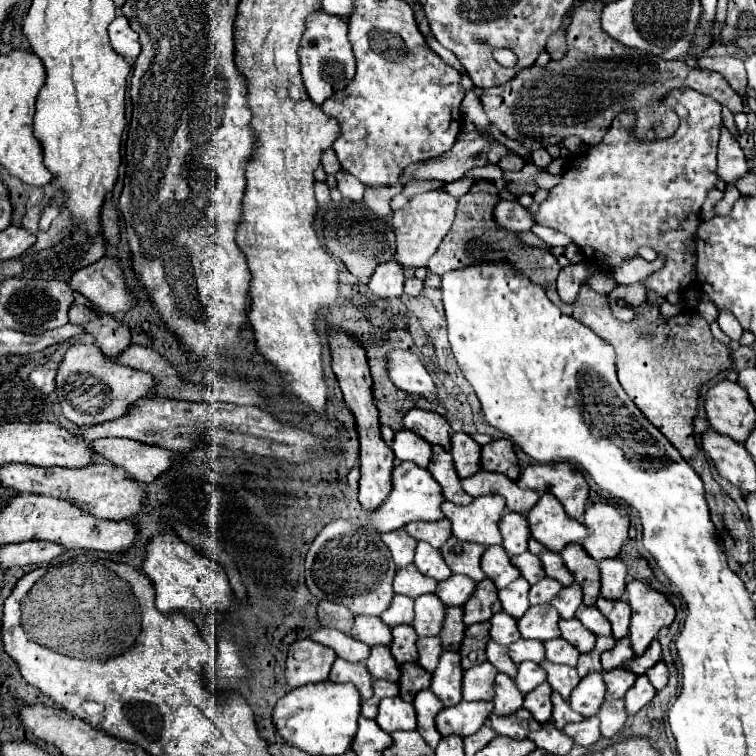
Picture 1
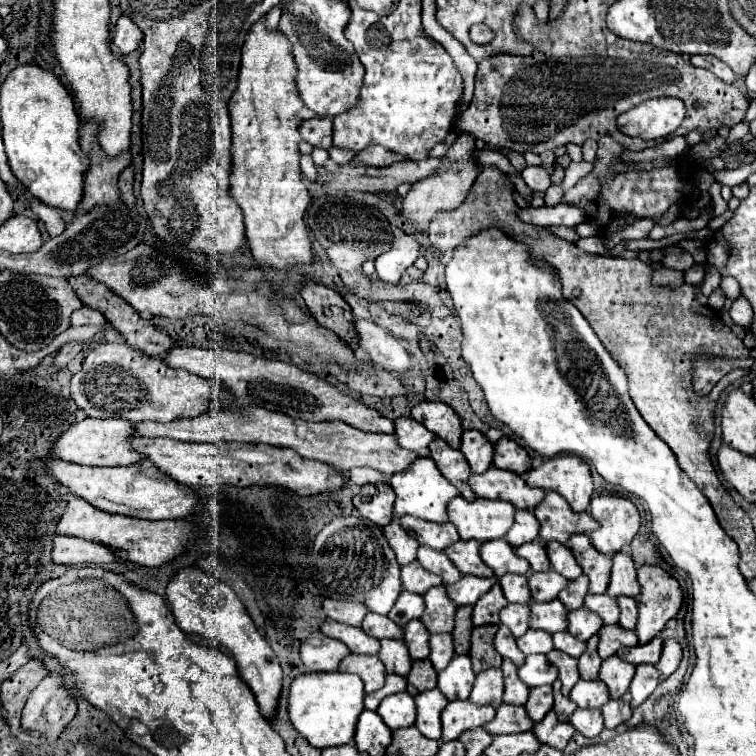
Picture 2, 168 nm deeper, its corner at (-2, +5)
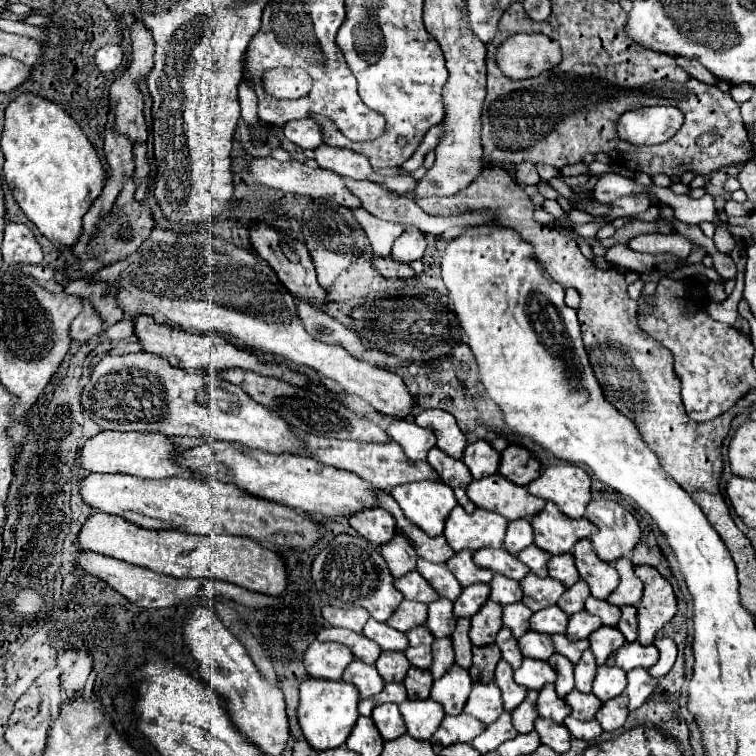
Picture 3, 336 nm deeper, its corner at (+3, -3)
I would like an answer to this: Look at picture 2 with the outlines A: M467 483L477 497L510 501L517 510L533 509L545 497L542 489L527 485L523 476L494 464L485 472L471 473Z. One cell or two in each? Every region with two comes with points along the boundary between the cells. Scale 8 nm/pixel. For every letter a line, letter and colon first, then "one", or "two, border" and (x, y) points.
A: one

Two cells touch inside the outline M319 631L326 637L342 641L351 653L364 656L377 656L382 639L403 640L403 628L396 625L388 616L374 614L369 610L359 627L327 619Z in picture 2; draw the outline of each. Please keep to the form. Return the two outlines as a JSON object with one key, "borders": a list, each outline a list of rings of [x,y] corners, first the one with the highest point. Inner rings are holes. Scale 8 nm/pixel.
{"borders":[[[[368,610],[359,627],[366,635],[370,635],[370,637],[377,640],[403,640],[403,628],[396,625],[388,616],[374,614],[373,611]]],[[[327,619],[326,622],[322,623],[319,631],[326,637],[342,641],[351,653],[377,656],[380,650],[380,640],[366,635],[360,627],[343,625],[343,623]]]]}

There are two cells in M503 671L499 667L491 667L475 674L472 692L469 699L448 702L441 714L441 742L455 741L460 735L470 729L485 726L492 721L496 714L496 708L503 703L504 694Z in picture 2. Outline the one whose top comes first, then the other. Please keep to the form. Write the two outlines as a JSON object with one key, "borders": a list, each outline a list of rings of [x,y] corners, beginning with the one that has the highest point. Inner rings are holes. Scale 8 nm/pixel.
{"borders":[[[[491,667],[475,674],[469,701],[477,705],[493,705],[497,708],[503,703],[504,694],[503,671],[499,667]]],[[[469,699],[448,702],[441,714],[441,742],[455,741],[465,731],[485,726],[495,714],[493,705],[477,705]]]]}

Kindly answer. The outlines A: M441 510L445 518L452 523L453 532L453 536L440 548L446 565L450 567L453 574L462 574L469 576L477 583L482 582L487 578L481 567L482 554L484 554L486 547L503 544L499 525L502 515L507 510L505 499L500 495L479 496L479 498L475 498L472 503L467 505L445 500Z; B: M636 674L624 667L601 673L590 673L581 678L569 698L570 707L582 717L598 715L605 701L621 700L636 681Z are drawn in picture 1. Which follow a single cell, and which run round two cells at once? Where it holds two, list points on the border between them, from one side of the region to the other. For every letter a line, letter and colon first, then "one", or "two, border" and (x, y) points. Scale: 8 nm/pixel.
A: two, border (453, 536), (464, 541), (479, 543), (485, 547)
B: two, border (601, 672), (605, 684), (605, 700)

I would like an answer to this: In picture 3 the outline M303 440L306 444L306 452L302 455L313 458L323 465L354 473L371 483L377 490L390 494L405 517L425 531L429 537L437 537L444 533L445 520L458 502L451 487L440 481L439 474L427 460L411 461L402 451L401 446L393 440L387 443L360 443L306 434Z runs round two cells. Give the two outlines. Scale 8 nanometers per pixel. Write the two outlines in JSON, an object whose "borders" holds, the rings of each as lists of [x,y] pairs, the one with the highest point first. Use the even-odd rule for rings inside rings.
{"borders":[[[[306,434],[303,440],[306,444],[306,452],[302,455],[313,458],[313,460],[321,462],[323,465],[354,473],[384,493],[390,494],[394,487],[404,485],[404,483],[440,480],[439,474],[427,460],[422,462],[411,461],[402,451],[401,446],[398,446],[397,442],[393,440],[389,440],[387,443],[360,443],[358,441],[316,437]]],[[[440,480],[404,483],[394,487],[390,497],[397,502],[405,517],[429,537],[444,533],[445,520],[458,505],[451,487]]]]}

